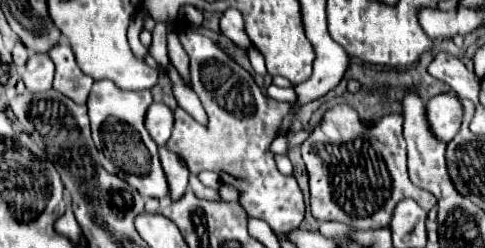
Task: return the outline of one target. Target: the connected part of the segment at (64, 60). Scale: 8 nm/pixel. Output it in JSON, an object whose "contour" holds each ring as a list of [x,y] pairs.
{"contour":[[[61,41],[61,45],[57,45],[57,49],[53,49],[53,53],[49,57],[53,59],[53,63],[57,67],[53,89],[61,91],[65,97],[73,99],[79,105],[85,105],[89,99],[89,93],[91,93],[93,79],[79,69],[79,65],[75,61],[75,53],[69,47],[69,43]]]}

